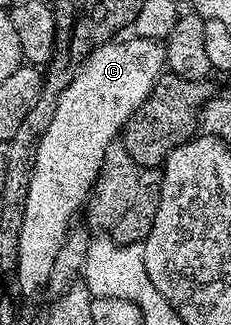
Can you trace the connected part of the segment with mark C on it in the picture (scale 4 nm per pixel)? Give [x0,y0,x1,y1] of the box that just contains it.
[20,36,166,299]

